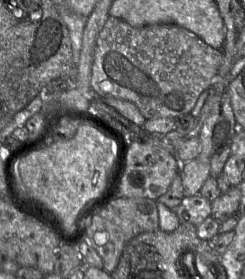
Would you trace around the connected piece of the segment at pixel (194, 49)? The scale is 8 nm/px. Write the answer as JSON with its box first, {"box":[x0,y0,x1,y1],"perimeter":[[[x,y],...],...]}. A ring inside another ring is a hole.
{"box":[91,16,224,119],"perimeter":[[[109,16],[95,46],[91,88],[99,98],[118,98],[134,103],[147,119],[173,118],[190,114],[199,96],[213,85],[224,54],[205,43],[192,31],[174,24],[151,24],[133,27]]]}

